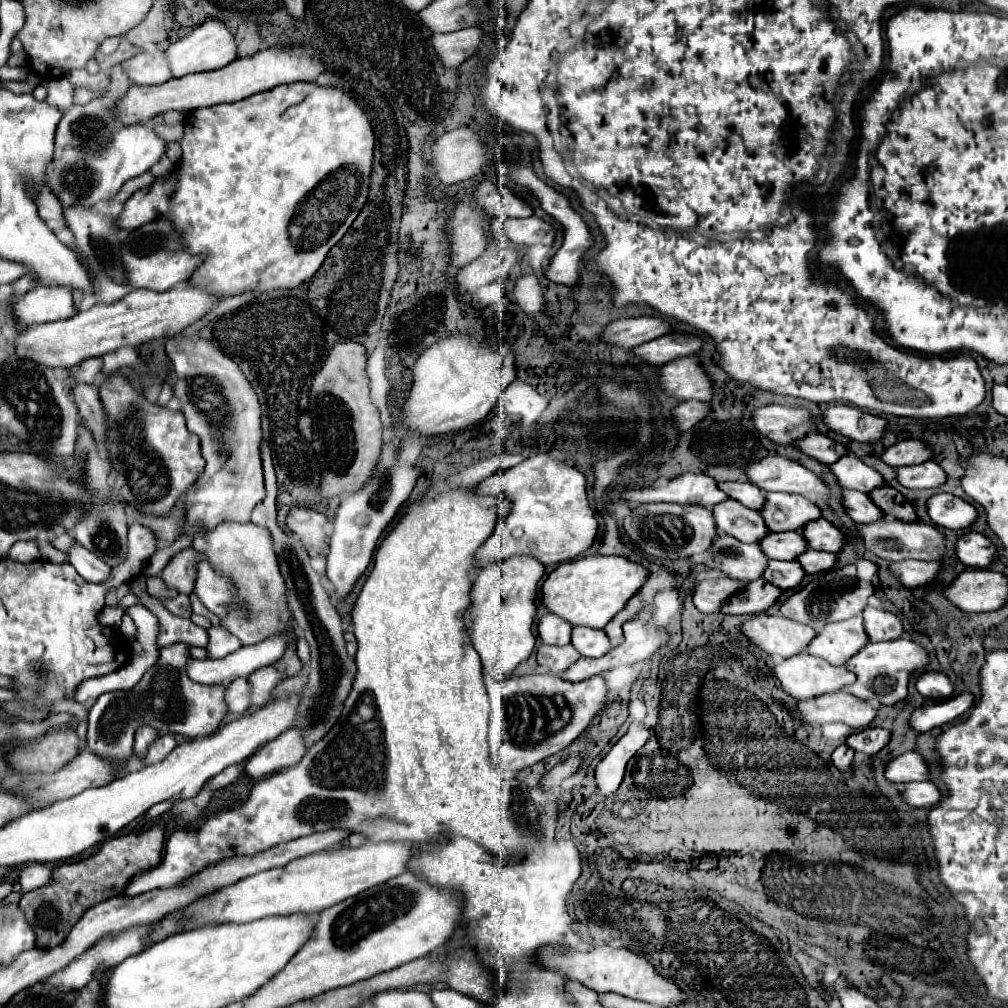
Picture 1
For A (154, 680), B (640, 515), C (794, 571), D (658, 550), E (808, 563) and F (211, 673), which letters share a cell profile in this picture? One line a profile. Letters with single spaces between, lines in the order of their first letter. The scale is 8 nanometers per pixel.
A
B D
C
E
F

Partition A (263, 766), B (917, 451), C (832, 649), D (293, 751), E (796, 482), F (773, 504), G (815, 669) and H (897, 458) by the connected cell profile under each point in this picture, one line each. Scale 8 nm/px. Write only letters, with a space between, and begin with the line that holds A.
A D
B H
C
E
F
G

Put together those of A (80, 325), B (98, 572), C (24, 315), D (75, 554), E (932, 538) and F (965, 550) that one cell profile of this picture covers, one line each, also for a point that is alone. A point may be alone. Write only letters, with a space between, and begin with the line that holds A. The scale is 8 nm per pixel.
A
B D
C
E
F

